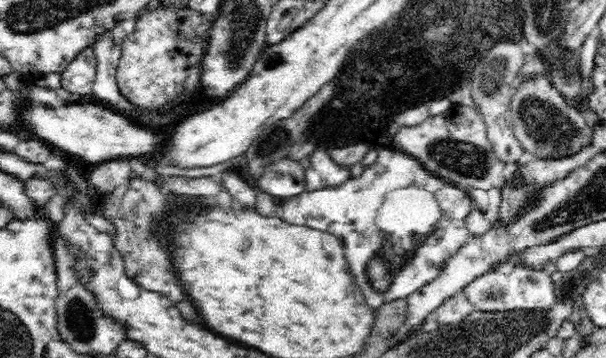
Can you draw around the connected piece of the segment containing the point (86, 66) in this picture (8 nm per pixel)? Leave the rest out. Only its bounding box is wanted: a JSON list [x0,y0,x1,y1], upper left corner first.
[60,48,97,95]

